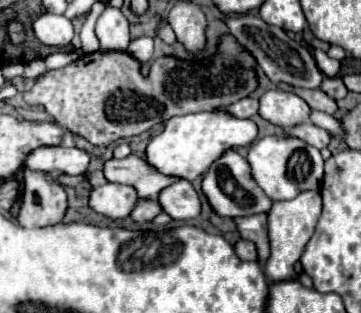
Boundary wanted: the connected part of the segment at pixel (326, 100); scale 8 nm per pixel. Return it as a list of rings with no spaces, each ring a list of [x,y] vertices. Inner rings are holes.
[[[279,84],[279,88],[283,90],[289,90],[289,92],[297,92],[301,98],[305,98],[305,102],[313,108],[313,110],[321,110],[321,112],[327,112],[327,114],[335,114],[339,110],[337,102],[333,98],[329,98],[323,90],[297,90],[297,88],[291,88],[291,86],[285,86],[285,84]]]

